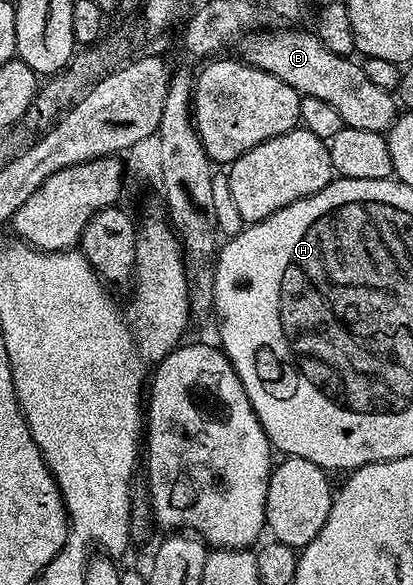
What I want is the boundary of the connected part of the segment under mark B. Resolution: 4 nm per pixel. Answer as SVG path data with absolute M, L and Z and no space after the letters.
M275 26L270 30L252 30L238 41L238 48L238 55L244 62L281 78L281 82L293 86L293 90L297 90L300 97L312 96L321 98L321 102L329 102L329 106L333 106L333 110L337 110L337 114L341 114L344 125L348 128L386 133L387 129L395 123L396 97L390 92L381 90L381 86L376 86L366 76L362 63L358 59L355 61L355 58L351 56L342 56L329 50L319 41L319 37L314 31L302 32L299 26Z

